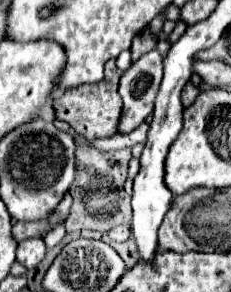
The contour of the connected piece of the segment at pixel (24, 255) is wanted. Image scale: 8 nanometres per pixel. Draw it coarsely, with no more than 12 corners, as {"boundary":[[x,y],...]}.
{"boundary":[[42,238],[18,244],[16,260],[30,270],[46,254]]}

